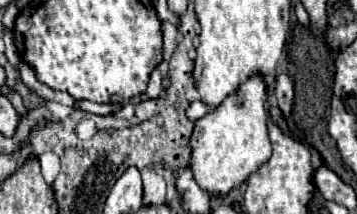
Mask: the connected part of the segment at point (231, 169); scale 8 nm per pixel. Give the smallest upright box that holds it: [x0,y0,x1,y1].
[189,75,271,195]

